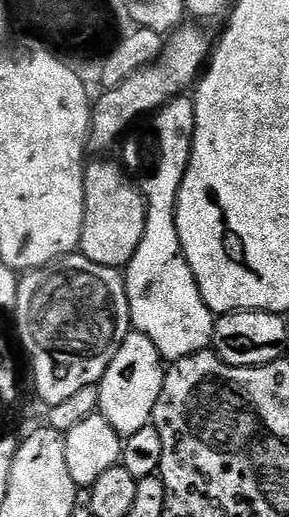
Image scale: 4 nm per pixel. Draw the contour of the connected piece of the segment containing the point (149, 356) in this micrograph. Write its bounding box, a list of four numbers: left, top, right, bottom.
[99,332,165,440]

